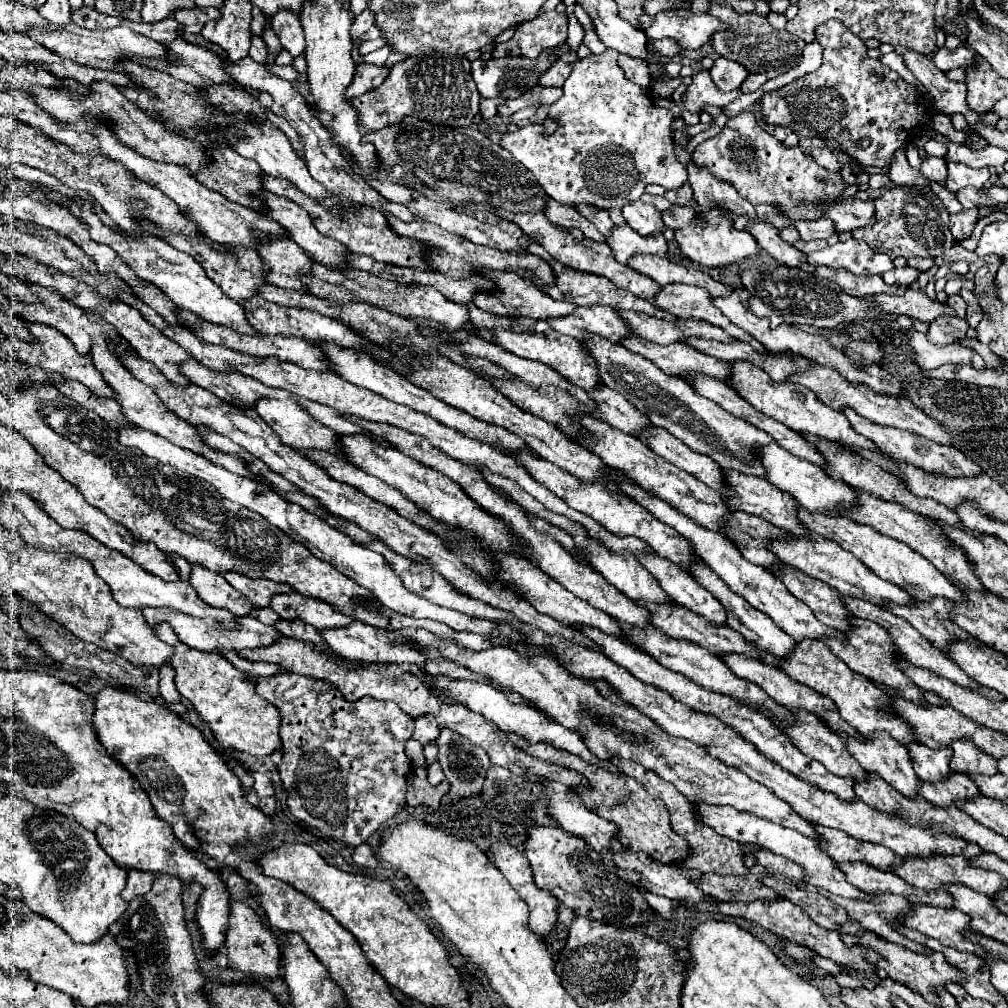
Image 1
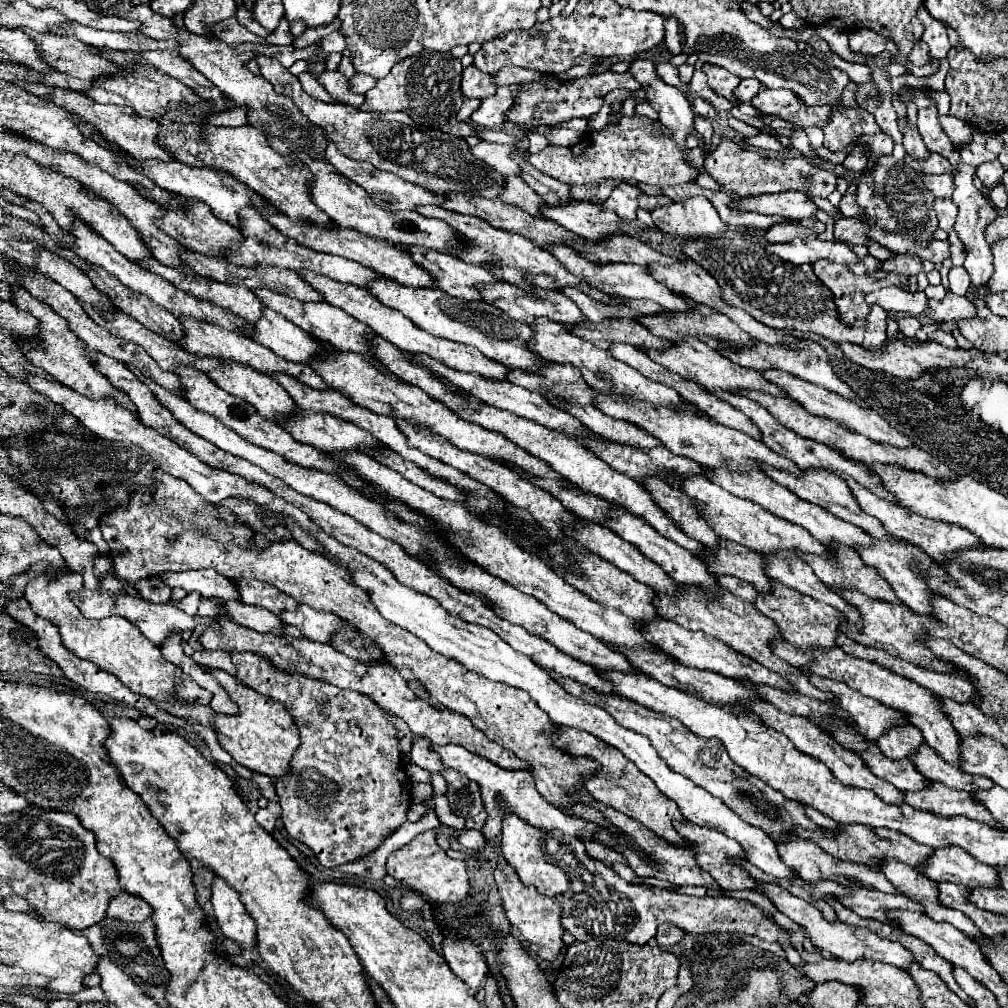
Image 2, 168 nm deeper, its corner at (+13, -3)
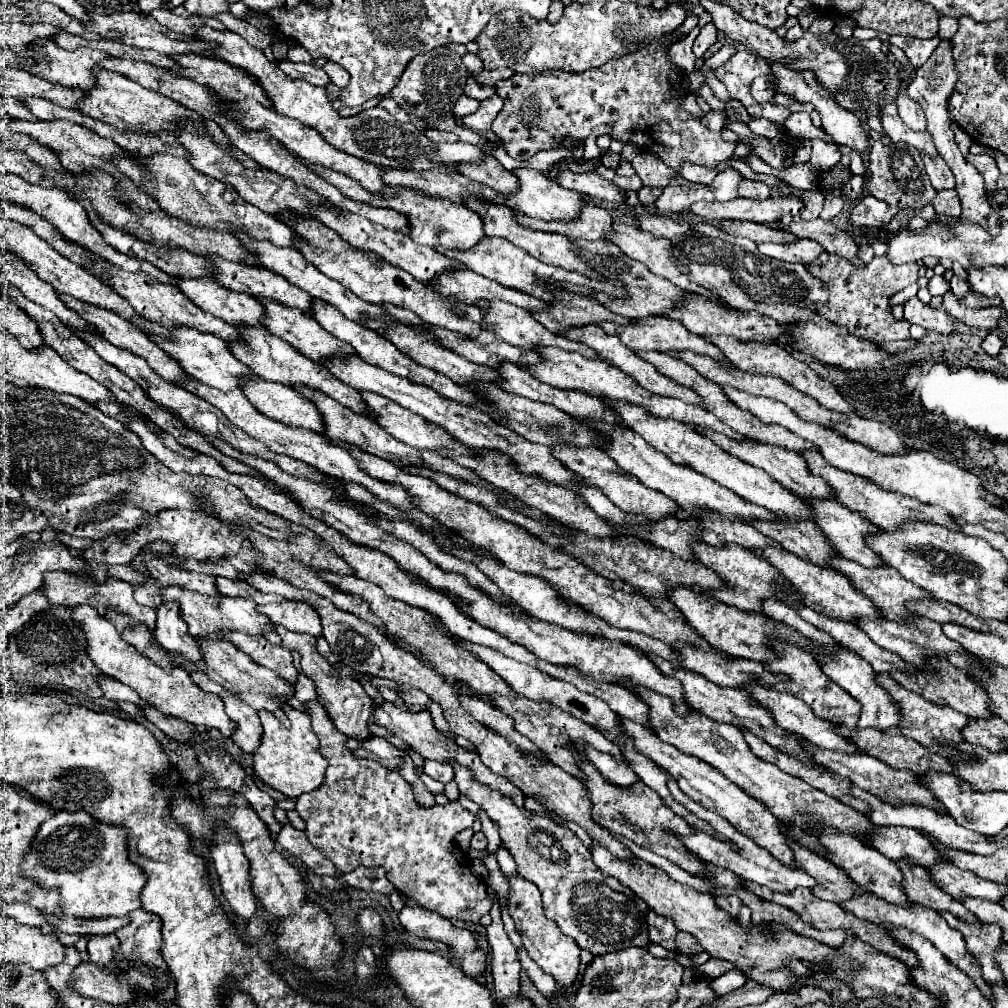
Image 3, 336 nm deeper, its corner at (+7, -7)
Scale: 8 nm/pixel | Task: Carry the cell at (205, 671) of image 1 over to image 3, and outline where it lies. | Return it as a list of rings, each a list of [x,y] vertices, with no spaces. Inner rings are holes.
[[[288,708],[286,716],[292,722],[290,728],[286,728],[274,714],[264,710],[260,712],[264,736],[262,736],[260,748],[254,754],[254,772],[270,788],[286,794],[288,798],[298,798],[300,794],[312,792],[320,788],[320,784],[324,784],[324,772],[328,768],[326,764],[328,760],[324,760],[324,756],[320,754],[320,742],[312,732],[310,716],[294,708]]]

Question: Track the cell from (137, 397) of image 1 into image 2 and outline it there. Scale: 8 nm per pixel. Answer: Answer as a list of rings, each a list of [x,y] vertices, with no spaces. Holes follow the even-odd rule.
[[[14,288],[14,304],[16,304],[16,308],[26,310],[40,320],[40,338],[42,338],[42,346],[46,352],[34,352],[34,350],[30,350],[30,346],[22,346],[24,354],[28,356],[28,360],[32,364],[44,368],[60,384],[66,384],[68,388],[82,392],[82,396],[86,396],[90,400],[108,398],[108,400],[114,400],[116,404],[130,408],[130,412],[136,414],[136,408],[134,408],[134,404],[130,404],[130,398],[126,396],[126,392],[118,392],[118,388],[114,388],[114,384],[110,384],[110,380],[106,380],[106,376],[102,376],[94,368],[94,364],[90,364],[86,350],[84,350],[84,340],[74,336],[74,332],[70,332],[70,328],[68,328],[70,324],[66,324],[66,320],[62,320],[62,316],[54,314],[54,310],[46,308],[46,304],[40,304],[40,300],[34,300],[34,296],[30,296],[30,292],[26,292],[26,288]]]

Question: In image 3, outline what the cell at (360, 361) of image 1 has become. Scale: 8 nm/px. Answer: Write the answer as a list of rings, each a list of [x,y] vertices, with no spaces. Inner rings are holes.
[[[180,276],[180,284],[176,286],[180,286],[180,290],[204,312],[210,312],[228,324],[262,326],[260,318],[264,314],[264,308],[252,296],[244,296],[242,292],[232,292],[230,288],[224,288],[220,282],[210,278]]]

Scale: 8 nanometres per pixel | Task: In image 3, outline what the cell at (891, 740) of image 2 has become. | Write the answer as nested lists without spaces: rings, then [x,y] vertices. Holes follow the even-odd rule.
[[[764,598],[762,600],[762,614],[766,618],[776,620],[776,622],[784,622],[792,630],[800,632],[800,636],[804,636],[808,642],[812,642],[812,656],[818,660],[822,672],[832,682],[836,682],[840,688],[844,688],[854,700],[860,702],[860,706],[862,706],[862,714],[860,714],[860,720],[858,720],[860,726],[876,726],[880,730],[888,728],[888,726],[898,726],[898,722],[900,722],[900,708],[898,708],[898,704],[894,704],[890,700],[890,696],[888,696],[888,692],[884,688],[874,684],[874,670],[872,670],[872,666],[864,658],[856,656],[856,652],[852,652],[850,648],[844,648],[842,644],[836,644],[832,638],[826,636],[826,632],[814,628],[806,620],[800,620],[800,616],[794,610],[790,610],[784,602],[780,602],[776,598]]]

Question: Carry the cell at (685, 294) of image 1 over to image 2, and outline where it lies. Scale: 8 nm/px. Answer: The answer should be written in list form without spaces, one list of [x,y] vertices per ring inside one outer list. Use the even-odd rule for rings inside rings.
[[[550,246],[546,250],[550,254],[554,254],[570,274],[584,278],[590,286],[594,286],[594,288],[610,294],[610,296],[620,296],[620,298],[628,298],[628,300],[654,300],[672,312],[690,312],[692,310],[692,306],[684,298],[676,296],[662,282],[654,280],[654,276],[638,264],[606,264],[606,266],[602,266],[598,262],[590,262],[590,260],[582,258],[578,252],[574,252],[572,248],[566,248],[566,246],[554,246],[554,248]]]

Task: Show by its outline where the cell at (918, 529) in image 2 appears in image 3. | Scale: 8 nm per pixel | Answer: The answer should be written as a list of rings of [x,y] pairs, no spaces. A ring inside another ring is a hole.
[[[800,452],[800,454],[808,462],[808,470],[814,476],[820,476],[820,478],[828,480],[828,484],[832,484],[832,488],[836,488],[836,500],[840,500],[840,504],[844,504],[852,512],[860,512],[862,516],[868,516],[868,520],[872,520],[876,526],[880,526],[884,530],[898,530],[906,520],[924,520],[924,522],[934,522],[934,524],[946,526],[950,530],[958,530],[954,520],[950,518],[950,514],[944,512],[944,508],[920,504],[918,500],[912,500],[910,496],[900,496],[898,492],[896,494],[894,492],[884,492],[884,488],[864,480],[862,476],[856,476],[852,472],[840,472],[838,468],[828,464],[822,458],[822,454],[818,454],[818,452]]]

